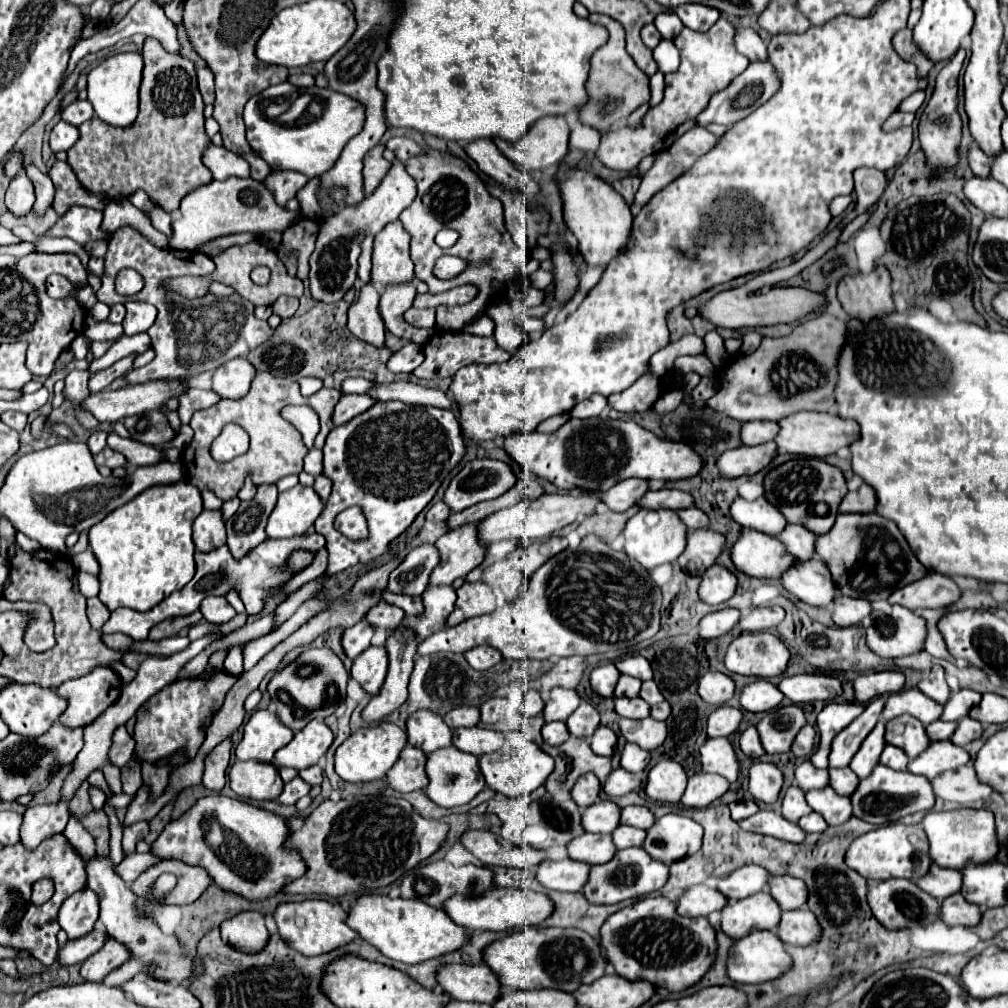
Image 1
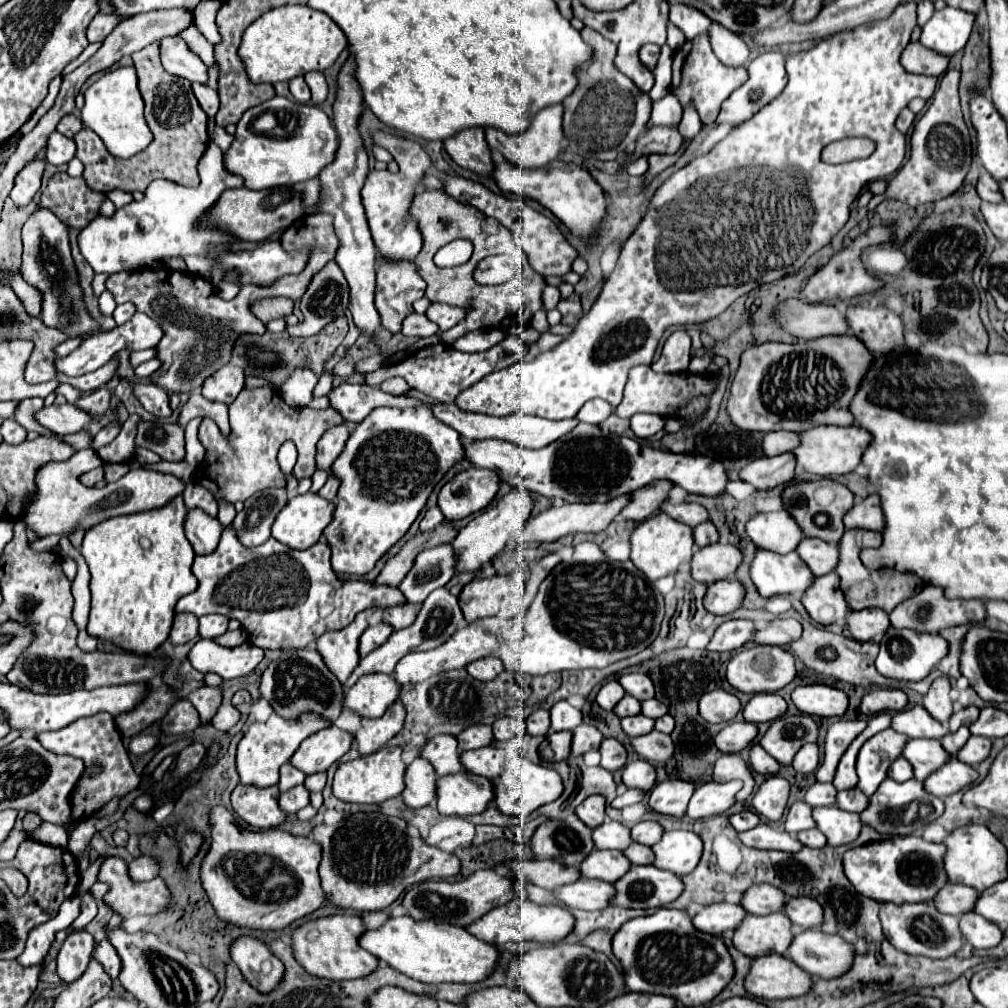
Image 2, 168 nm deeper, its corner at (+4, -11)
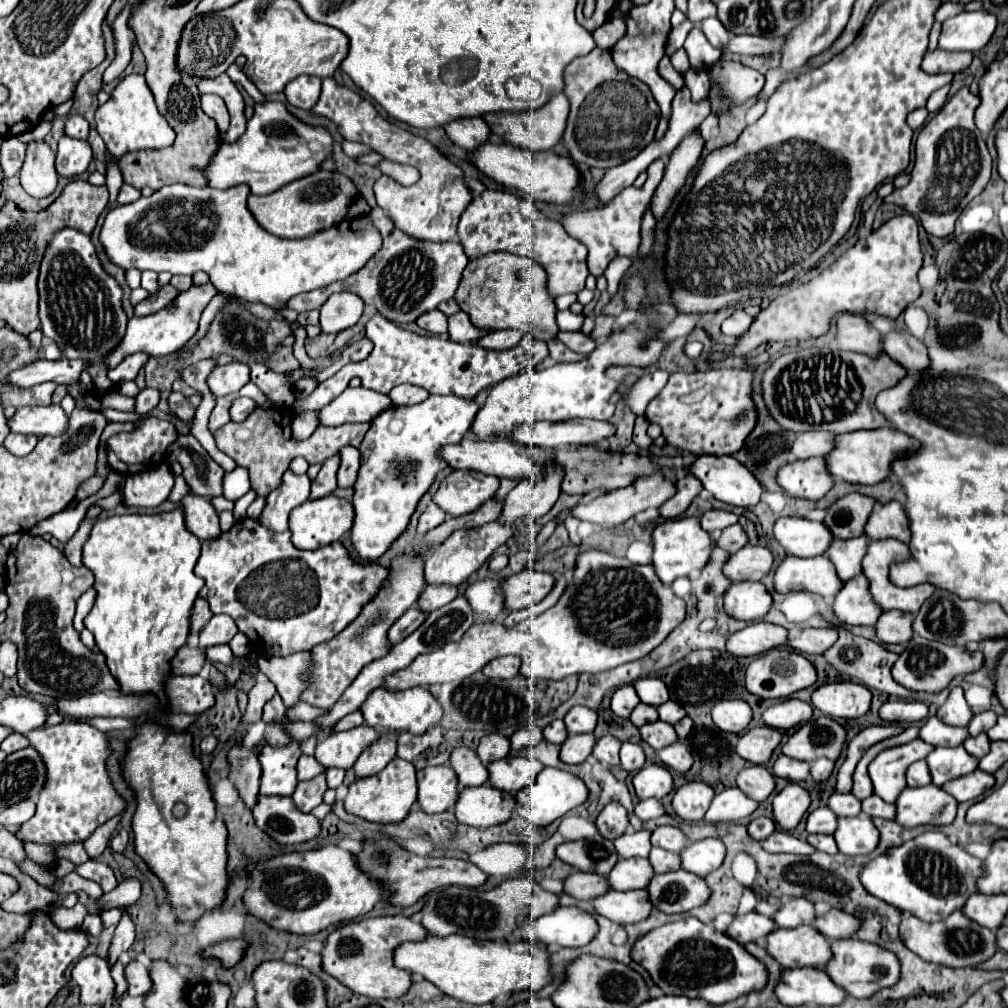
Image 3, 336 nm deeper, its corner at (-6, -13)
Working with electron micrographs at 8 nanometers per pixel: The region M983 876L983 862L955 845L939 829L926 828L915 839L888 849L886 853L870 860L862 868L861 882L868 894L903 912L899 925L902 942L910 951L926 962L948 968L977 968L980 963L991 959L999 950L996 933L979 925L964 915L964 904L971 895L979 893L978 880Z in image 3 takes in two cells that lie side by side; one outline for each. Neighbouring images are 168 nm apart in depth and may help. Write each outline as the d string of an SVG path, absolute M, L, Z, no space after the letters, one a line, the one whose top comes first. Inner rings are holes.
M926 828L915 839L888 849L886 853L870 860L862 868L861 882L868 894L896 907L899 911L911 913L926 922L937 922L963 909L971 895L979 893L978 880L983 876L983 862L955 845L939 829Z
M962 910L954 911L946 919L937 922L926 922L911 913L903 912L899 932L904 945L918 957L948 968L977 968L999 950L996 933L969 919Z

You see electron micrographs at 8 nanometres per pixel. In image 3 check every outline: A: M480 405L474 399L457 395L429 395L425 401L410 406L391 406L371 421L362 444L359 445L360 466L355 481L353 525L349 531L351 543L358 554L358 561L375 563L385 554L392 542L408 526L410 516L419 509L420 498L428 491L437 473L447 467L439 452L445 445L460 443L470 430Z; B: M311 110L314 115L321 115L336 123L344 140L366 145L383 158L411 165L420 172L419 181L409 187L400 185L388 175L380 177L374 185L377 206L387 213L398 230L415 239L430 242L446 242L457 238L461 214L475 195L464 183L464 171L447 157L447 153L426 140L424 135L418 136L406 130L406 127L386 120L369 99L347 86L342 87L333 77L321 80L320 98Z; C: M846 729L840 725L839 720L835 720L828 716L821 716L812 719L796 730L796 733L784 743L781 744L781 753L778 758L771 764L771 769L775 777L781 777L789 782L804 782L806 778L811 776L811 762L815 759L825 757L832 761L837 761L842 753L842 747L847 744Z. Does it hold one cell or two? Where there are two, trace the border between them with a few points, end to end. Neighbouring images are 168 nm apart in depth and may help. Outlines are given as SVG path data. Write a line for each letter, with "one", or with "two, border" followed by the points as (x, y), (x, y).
A: one
B: one
C: two, border (782, 754), (796, 758), (810, 762)

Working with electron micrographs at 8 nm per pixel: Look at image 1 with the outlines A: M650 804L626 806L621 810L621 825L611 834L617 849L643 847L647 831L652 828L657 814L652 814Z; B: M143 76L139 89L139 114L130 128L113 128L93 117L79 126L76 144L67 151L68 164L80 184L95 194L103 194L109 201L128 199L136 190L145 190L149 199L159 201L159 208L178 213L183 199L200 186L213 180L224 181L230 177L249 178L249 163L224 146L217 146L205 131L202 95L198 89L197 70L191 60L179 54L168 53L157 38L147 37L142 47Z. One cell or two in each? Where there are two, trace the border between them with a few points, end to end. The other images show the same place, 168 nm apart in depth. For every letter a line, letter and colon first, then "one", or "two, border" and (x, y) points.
A: two, border (621, 825), (633, 825), (646, 831)
B: two, border (211, 141), (203, 150), (201, 161), (211, 173), (213, 179)

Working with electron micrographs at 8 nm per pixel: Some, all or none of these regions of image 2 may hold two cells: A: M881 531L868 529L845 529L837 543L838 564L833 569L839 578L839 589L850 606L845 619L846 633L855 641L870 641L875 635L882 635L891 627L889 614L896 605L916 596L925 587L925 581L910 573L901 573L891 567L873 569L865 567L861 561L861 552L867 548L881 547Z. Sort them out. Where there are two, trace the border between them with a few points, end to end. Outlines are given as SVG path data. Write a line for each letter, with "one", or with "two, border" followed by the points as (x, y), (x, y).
A: two, border (850, 610), (876, 607), (881, 608), (888, 614)

